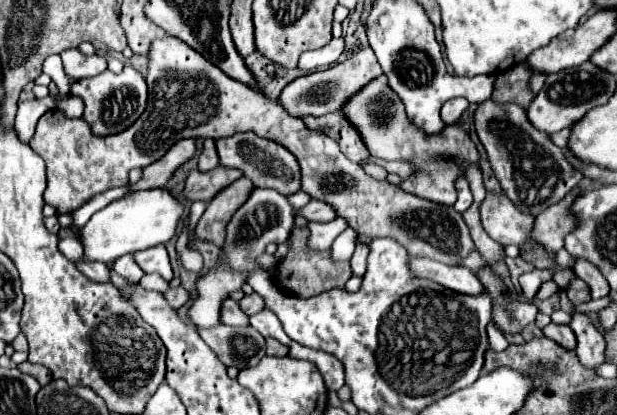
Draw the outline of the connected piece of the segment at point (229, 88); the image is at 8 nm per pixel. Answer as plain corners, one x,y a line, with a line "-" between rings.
173,35
151,43
147,53
147,87
147,109
129,129
115,135
93,135
83,119
65,117
59,109
41,115
29,145
47,165
45,203
53,205
59,213
71,213
93,195
117,185
127,185
131,169
143,169
159,161
179,139
221,139
241,131
253,131
287,147
301,165
301,191
329,203
359,235
371,239
391,237
401,243
409,255
429,257
447,265
457,265
457,261
473,249
469,229
459,211
405,193
387,179
373,179
363,167
349,161
333,139
321,131
307,129
303,119
287,115
275,101
269,101
249,85
227,79
219,67
211,67
203,55
195,53
187,43
179,43

